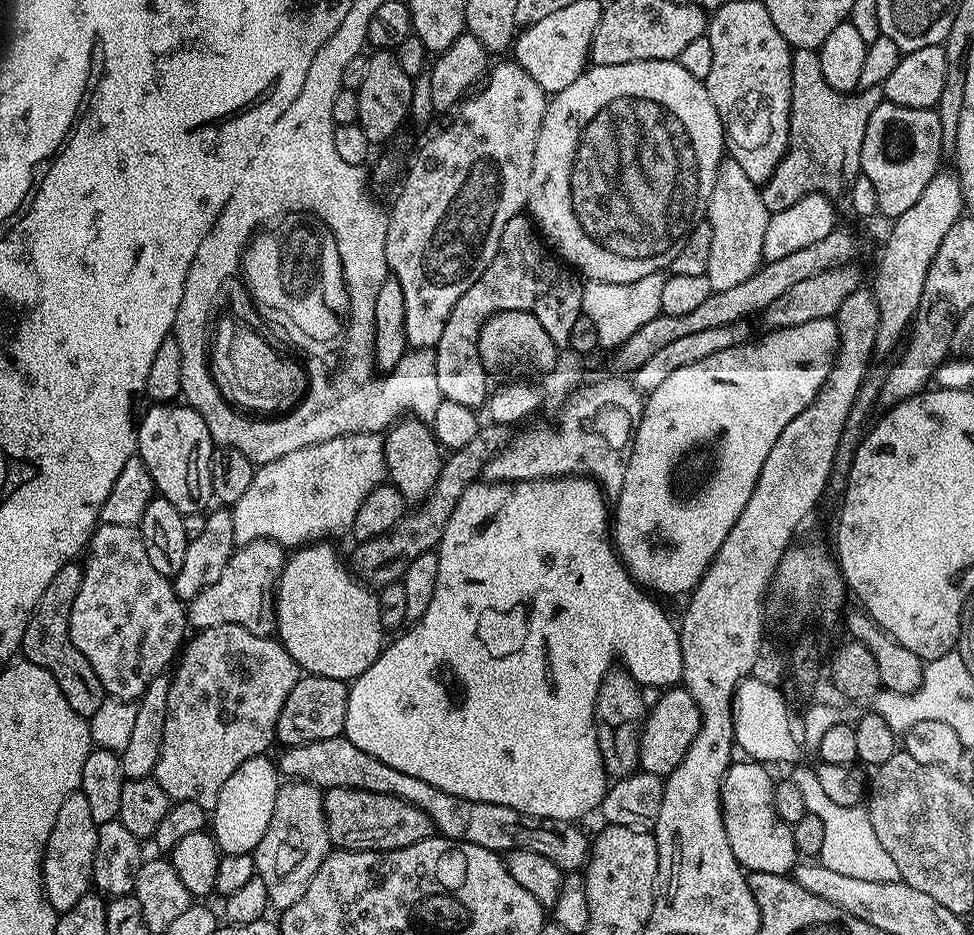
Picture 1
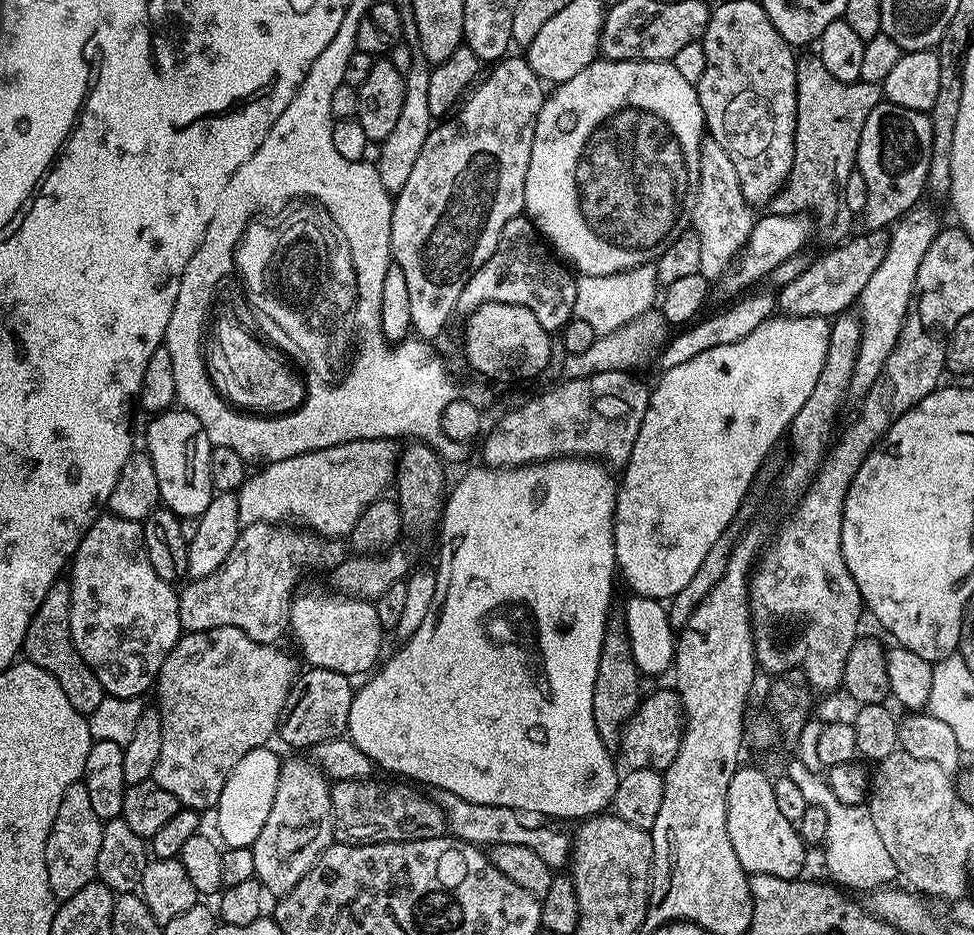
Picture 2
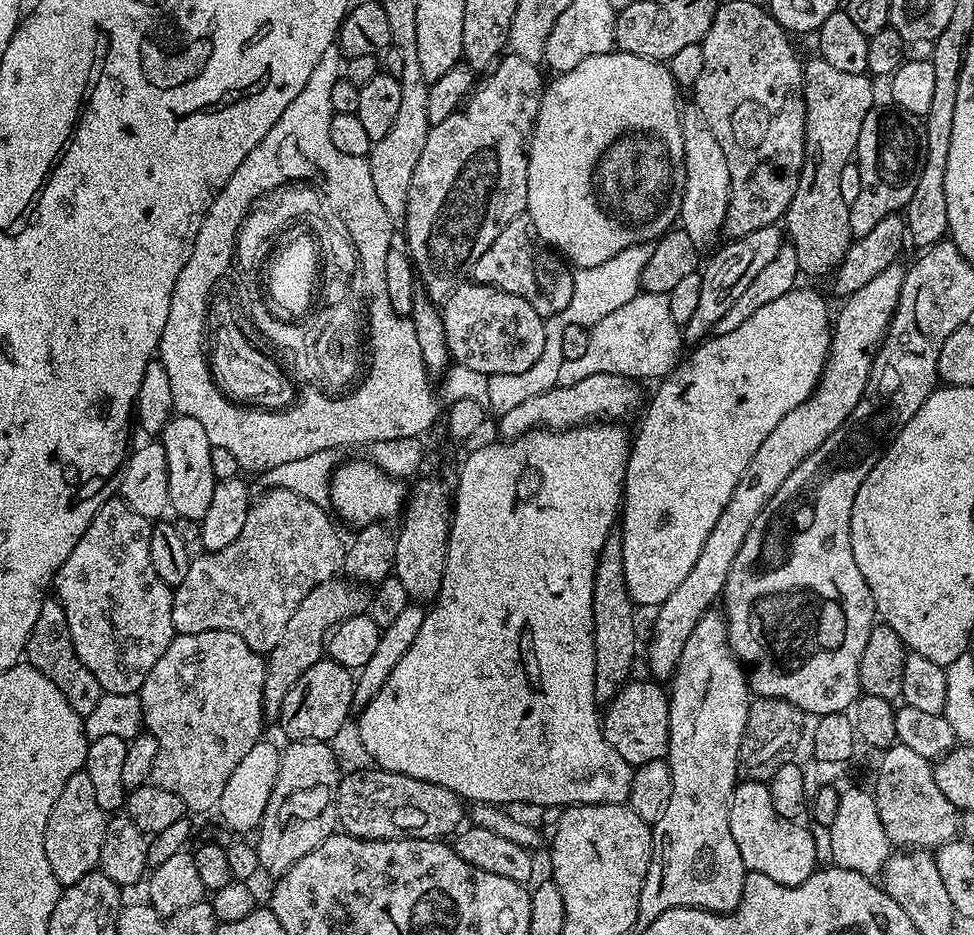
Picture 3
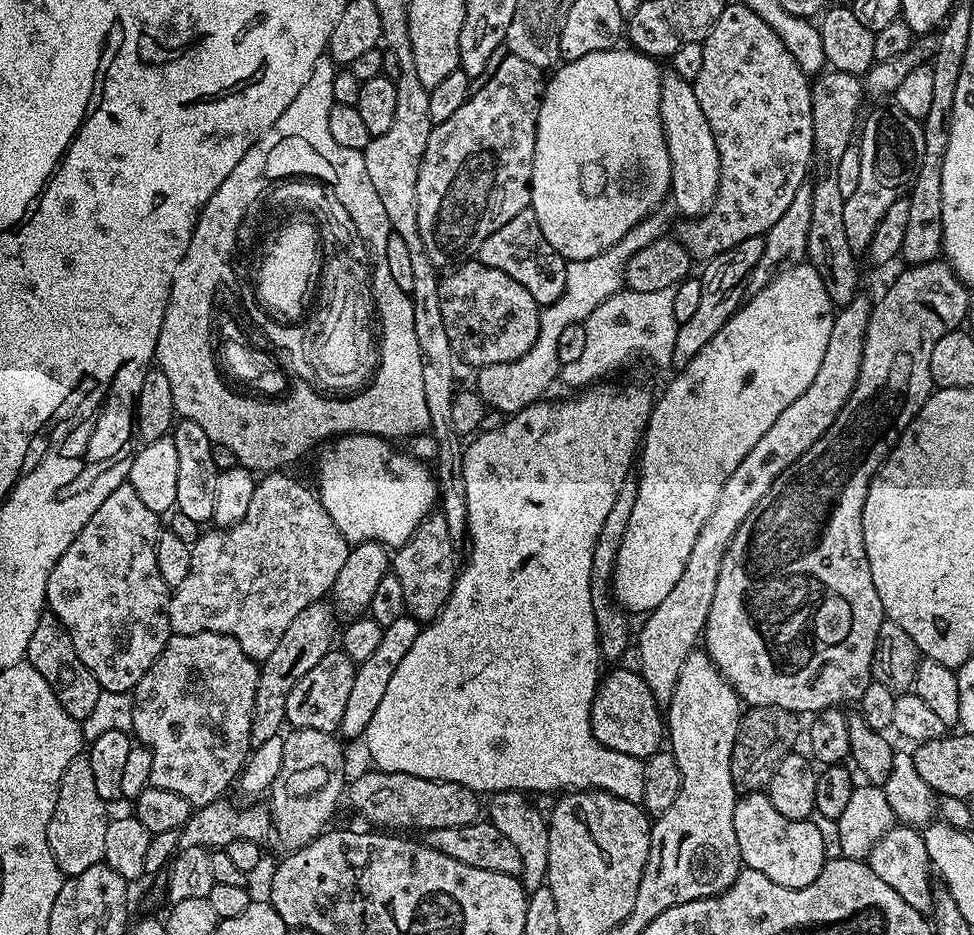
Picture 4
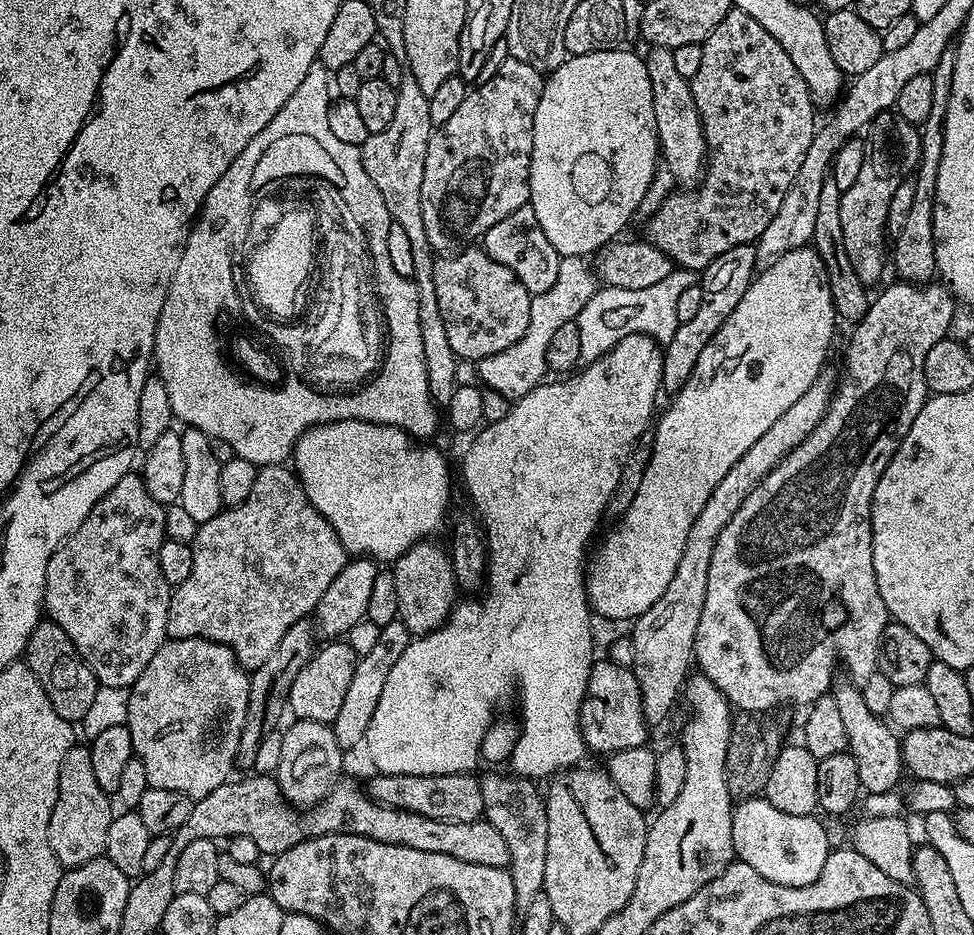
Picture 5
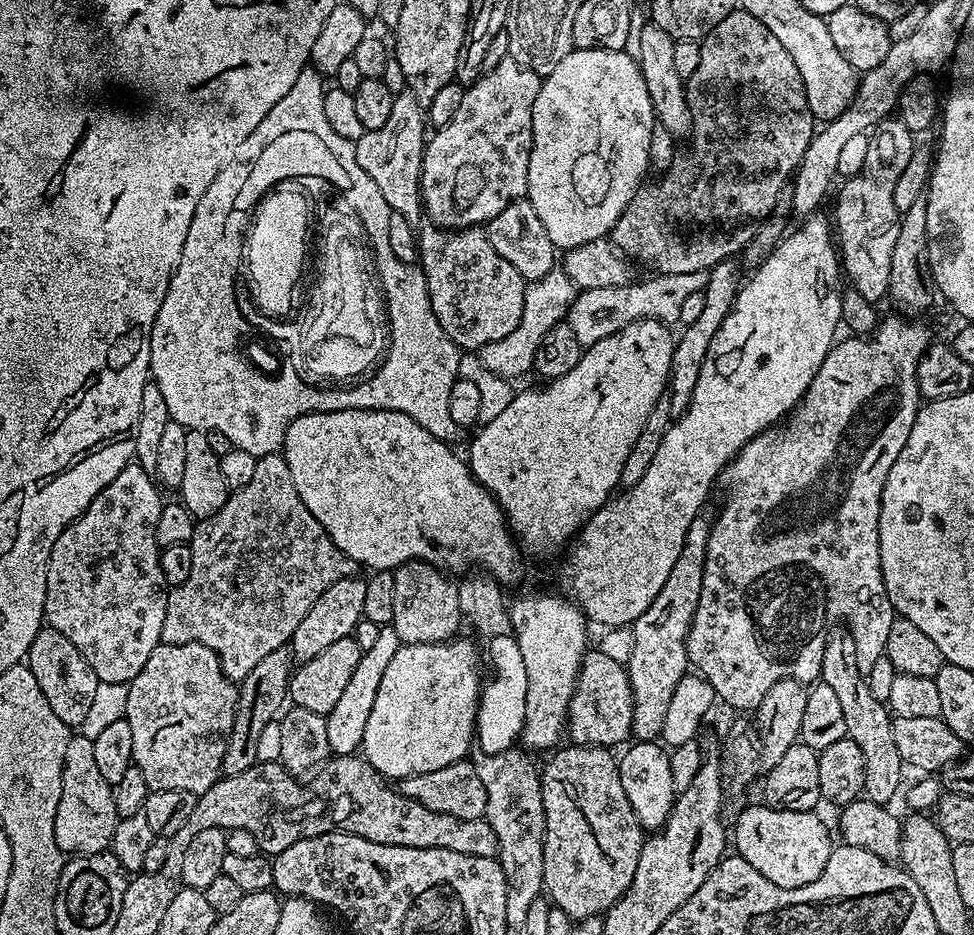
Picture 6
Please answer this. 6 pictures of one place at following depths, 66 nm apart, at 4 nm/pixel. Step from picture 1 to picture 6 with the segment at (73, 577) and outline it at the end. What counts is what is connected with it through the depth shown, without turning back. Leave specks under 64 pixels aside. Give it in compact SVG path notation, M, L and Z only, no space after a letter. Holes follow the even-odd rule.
M41 626L38 634L34 634L34 642L30 642L26 663L38 681L38 690L46 694L46 702L50 702L54 714L70 726L79 726L93 705L94 690L98 689L100 681L94 670L90 670L78 646L74 646L66 634L58 634L58 630Z

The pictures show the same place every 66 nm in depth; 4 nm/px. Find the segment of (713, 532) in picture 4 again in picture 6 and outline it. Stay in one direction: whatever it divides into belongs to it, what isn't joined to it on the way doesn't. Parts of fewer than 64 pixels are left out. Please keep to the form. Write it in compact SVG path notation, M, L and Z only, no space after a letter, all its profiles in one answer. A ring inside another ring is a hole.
M701 514L692 519L682 551L670 570L670 578L666 578L666 586L658 590L658 598L654 598L654 602L650 602L650 606L646 606L643 614L630 626L634 634L634 651L626 667L634 698L632 736L640 742L655 741L663 733L670 698L674 698L675 687L690 668L688 635L694 610L698 610L698 598L702 598L706 542L712 529L712 520L706 516Z

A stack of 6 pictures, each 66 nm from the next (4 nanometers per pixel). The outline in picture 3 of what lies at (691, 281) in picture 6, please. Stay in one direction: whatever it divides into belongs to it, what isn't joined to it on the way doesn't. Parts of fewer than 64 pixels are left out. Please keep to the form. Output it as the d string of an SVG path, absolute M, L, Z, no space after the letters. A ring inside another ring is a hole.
M641 291L626 306L618 306L614 314L606 314L602 322L593 324L586 351L573 360L561 359L554 368L554 380L562 387L573 386L592 374L628 376L637 382L659 381L676 367L681 359L682 328L670 315L670 302L663 292Z

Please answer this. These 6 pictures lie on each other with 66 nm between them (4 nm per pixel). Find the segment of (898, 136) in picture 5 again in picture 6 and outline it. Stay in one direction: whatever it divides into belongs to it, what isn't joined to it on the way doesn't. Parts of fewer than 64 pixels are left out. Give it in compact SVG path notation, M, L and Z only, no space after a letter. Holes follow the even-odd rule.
M881 120L869 135L866 162L858 174L845 179L836 196L834 236L838 241L838 259L847 283L862 298L883 301L888 295L890 258L894 255L894 242L898 239L901 213L894 206L894 186L914 147L914 134L899 120Z

